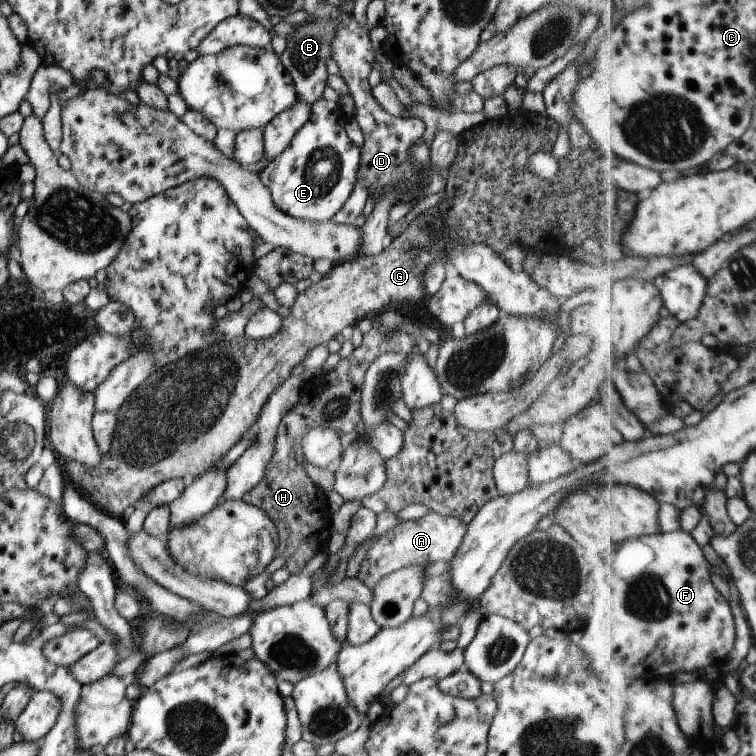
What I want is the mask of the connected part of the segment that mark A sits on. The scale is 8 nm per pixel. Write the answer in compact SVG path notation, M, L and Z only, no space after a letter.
M428 512L426 516L398 524L368 548L366 558L360 564L357 579L372 589L383 577L402 568L428 563L448 563L461 546L467 526L458 518Z

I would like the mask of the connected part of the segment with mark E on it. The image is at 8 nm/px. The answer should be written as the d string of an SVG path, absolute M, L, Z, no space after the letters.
M321 97L312 104L310 120L296 132L290 145L272 159L267 168L259 175L261 182L268 188L274 205L290 217L306 221L328 221L338 213L343 203L348 200L357 180L359 165L361 164L361 148L352 144L346 133L346 124L351 117L347 116L339 102L325 100Z

